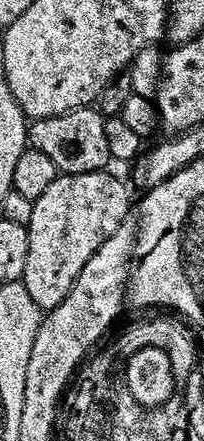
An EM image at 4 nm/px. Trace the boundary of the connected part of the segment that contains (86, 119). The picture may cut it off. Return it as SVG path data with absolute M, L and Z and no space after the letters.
M94 106L68 110L52 118L30 120L28 144L29 147L40 150L47 158L52 158L52 162L56 162L59 173L71 176L85 172L101 172L111 163L108 154L108 137L104 134L105 121L106 116Z

